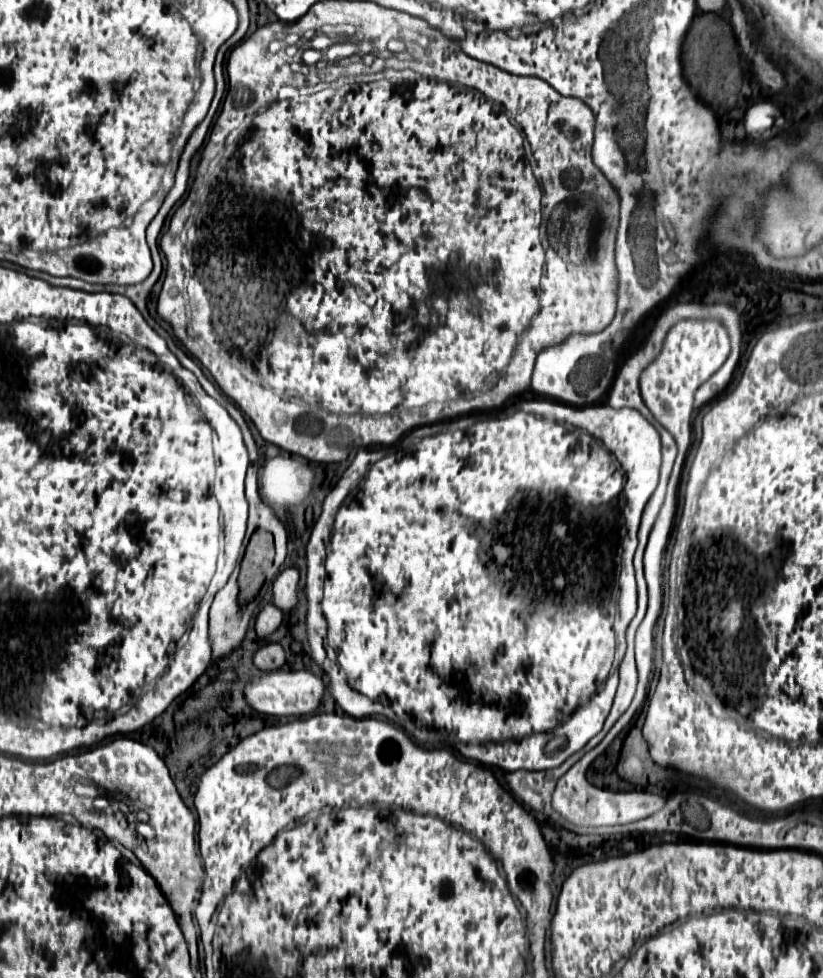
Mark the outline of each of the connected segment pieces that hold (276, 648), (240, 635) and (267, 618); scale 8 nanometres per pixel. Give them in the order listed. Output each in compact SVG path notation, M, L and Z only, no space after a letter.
M264 643L254 655L254 665L260 671L276 671L284 665L284 661L286 661L284 649L278 643Z
M238 571L232 573L228 583L216 593L210 607L210 645L212 663L228 657L246 639L250 619L244 617L238 605Z
M266 605L266 607L260 611L258 619L256 619L258 639L260 639L260 641L268 639L270 633L274 633L274 631L278 629L280 621L282 621L282 611L280 611L278 607L274 607L274 605Z

